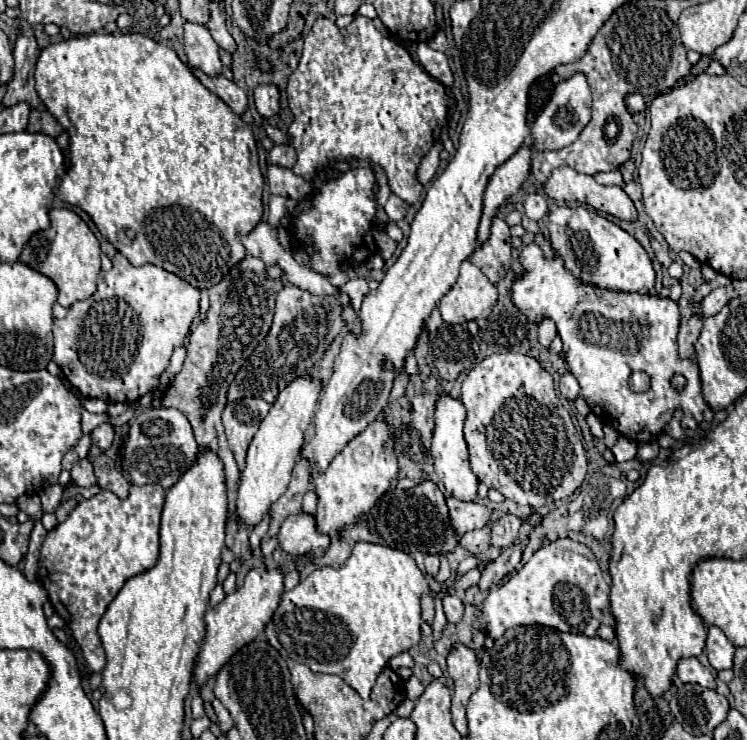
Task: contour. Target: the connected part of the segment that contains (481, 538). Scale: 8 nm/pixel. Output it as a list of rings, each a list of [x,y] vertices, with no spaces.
[[[483,526],[479,530],[471,530],[471,532],[463,534],[459,538],[459,546],[465,548],[465,550],[469,550],[475,556],[485,554],[489,550],[489,546],[491,546],[491,528]]]

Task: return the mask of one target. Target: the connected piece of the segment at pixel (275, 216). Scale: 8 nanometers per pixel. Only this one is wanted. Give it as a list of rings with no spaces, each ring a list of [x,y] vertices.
[[[271,194],[271,198],[269,198],[269,224],[277,226],[285,214],[289,214],[287,212],[287,196]]]

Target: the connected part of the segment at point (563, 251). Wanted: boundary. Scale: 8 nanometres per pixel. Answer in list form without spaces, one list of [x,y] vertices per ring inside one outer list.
[[[559,206],[549,214],[547,232],[553,250],[563,260],[565,268],[581,284],[591,284],[603,290],[639,294],[649,294],[649,290],[653,290],[655,270],[647,252],[633,236],[629,236],[611,220],[599,216],[597,212],[589,212],[585,208]]]

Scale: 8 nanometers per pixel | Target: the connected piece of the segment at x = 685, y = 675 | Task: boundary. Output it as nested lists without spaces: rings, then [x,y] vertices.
[[[681,658],[677,662],[677,672],[675,676],[681,682],[689,682],[689,684],[699,684],[705,688],[715,688],[715,678],[713,674],[697,660],[697,658]]]

